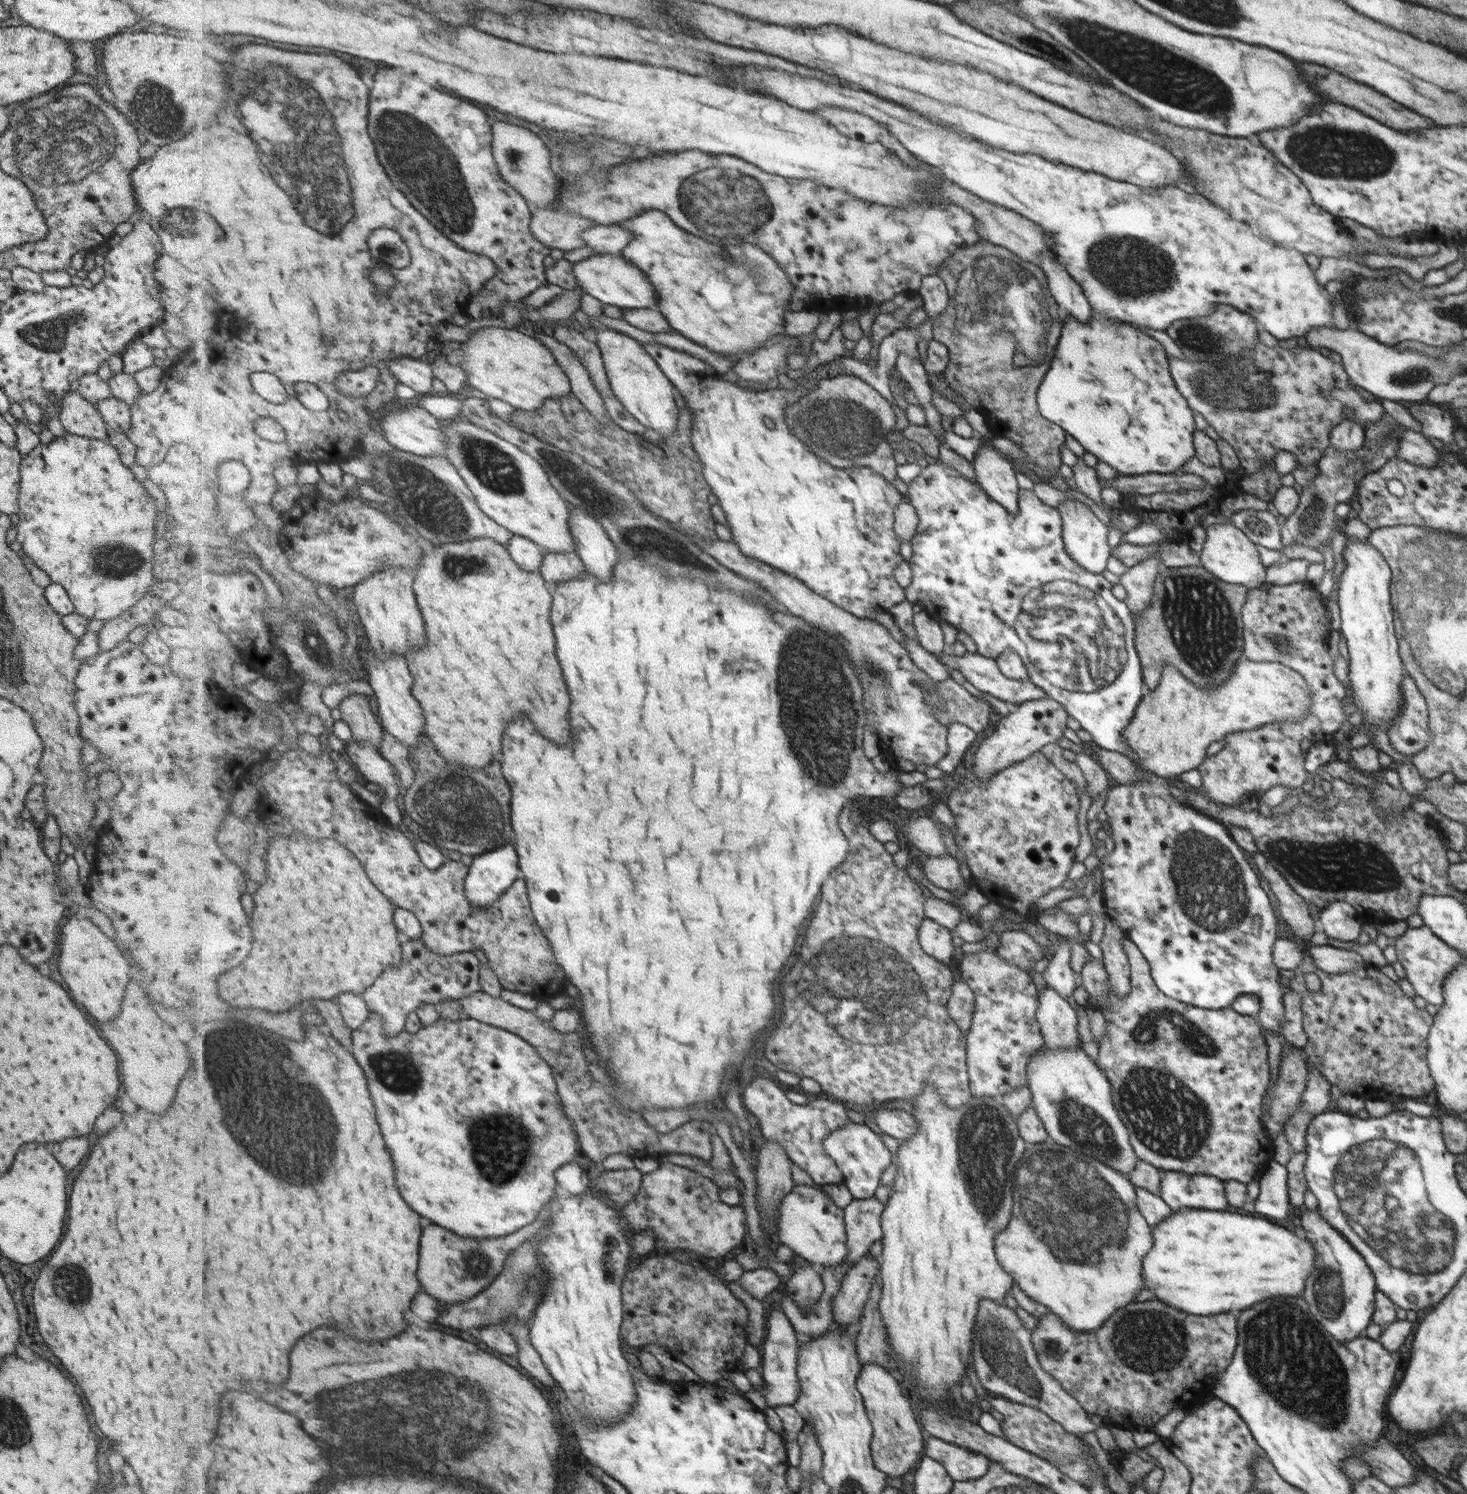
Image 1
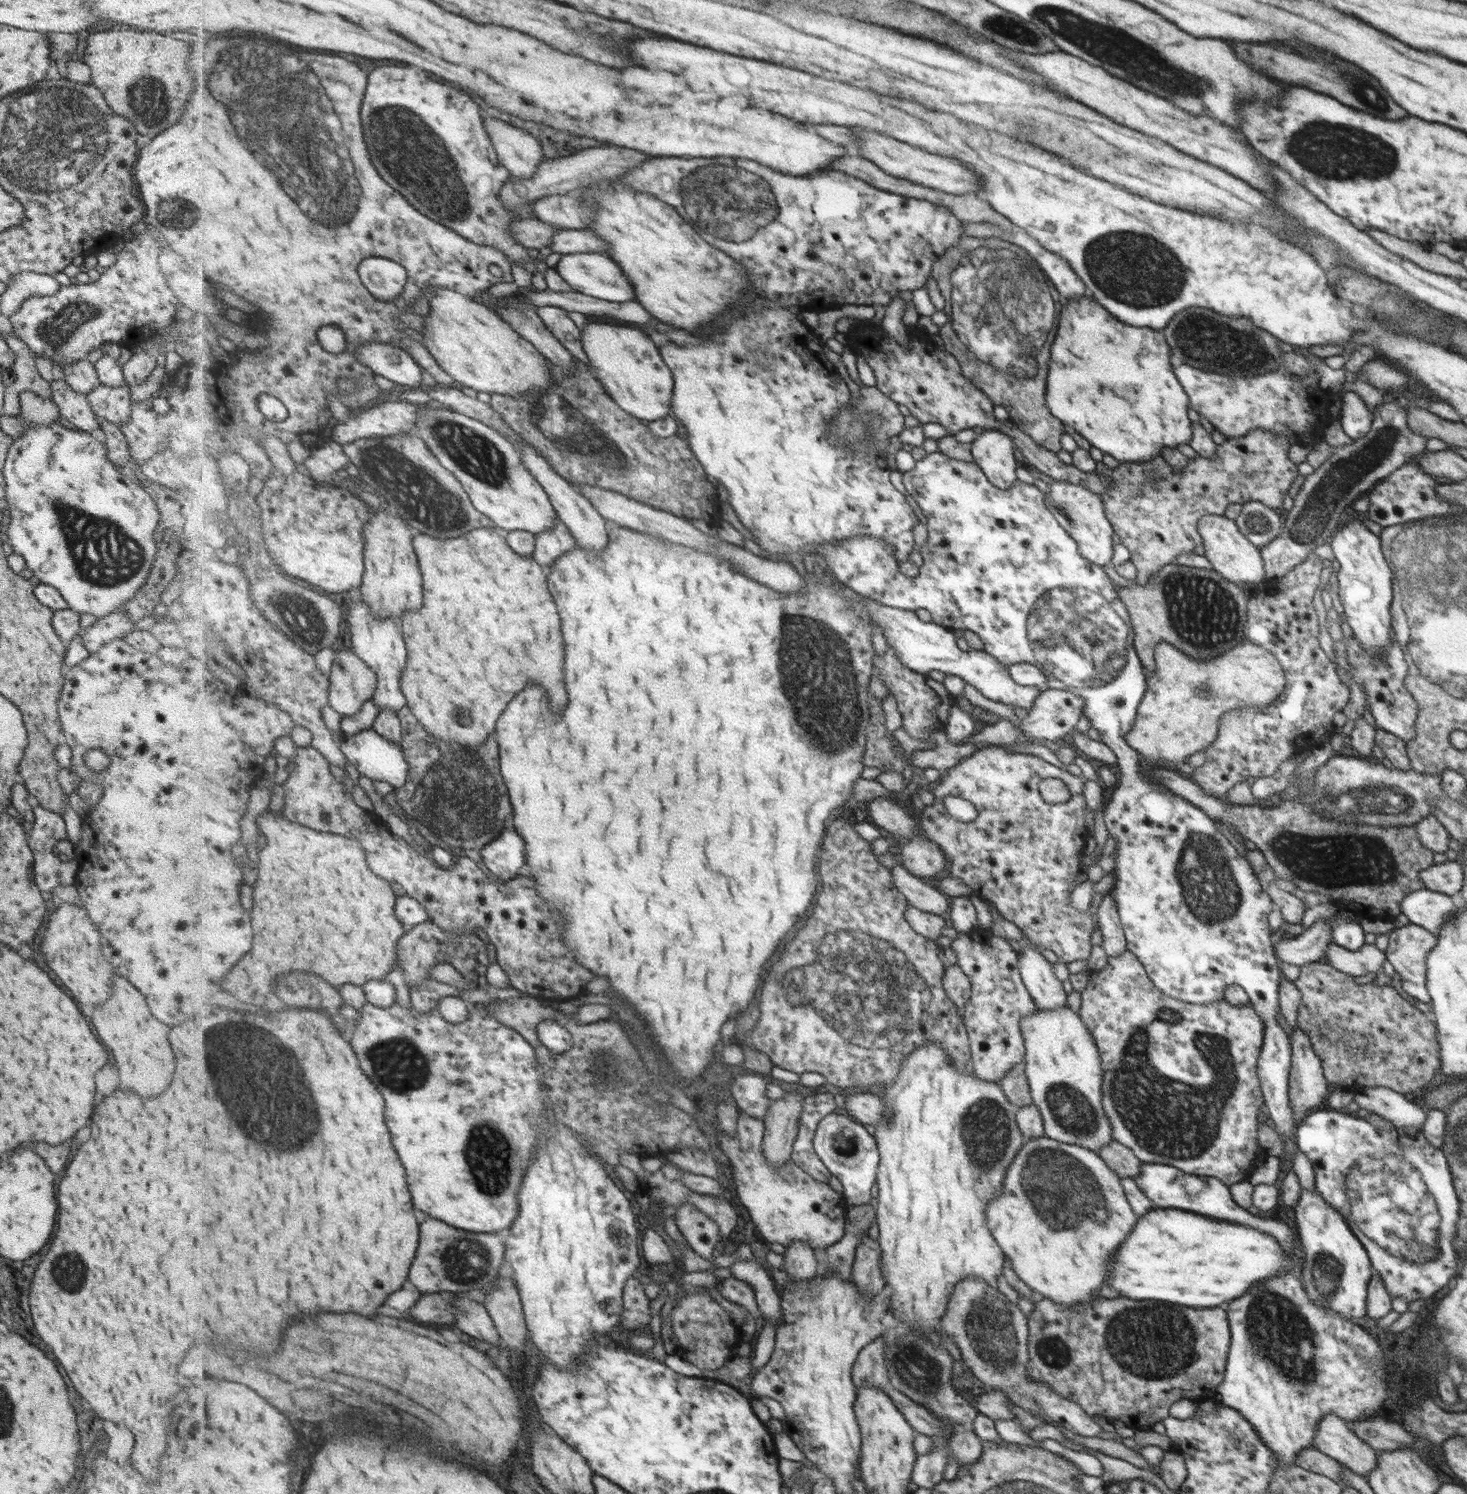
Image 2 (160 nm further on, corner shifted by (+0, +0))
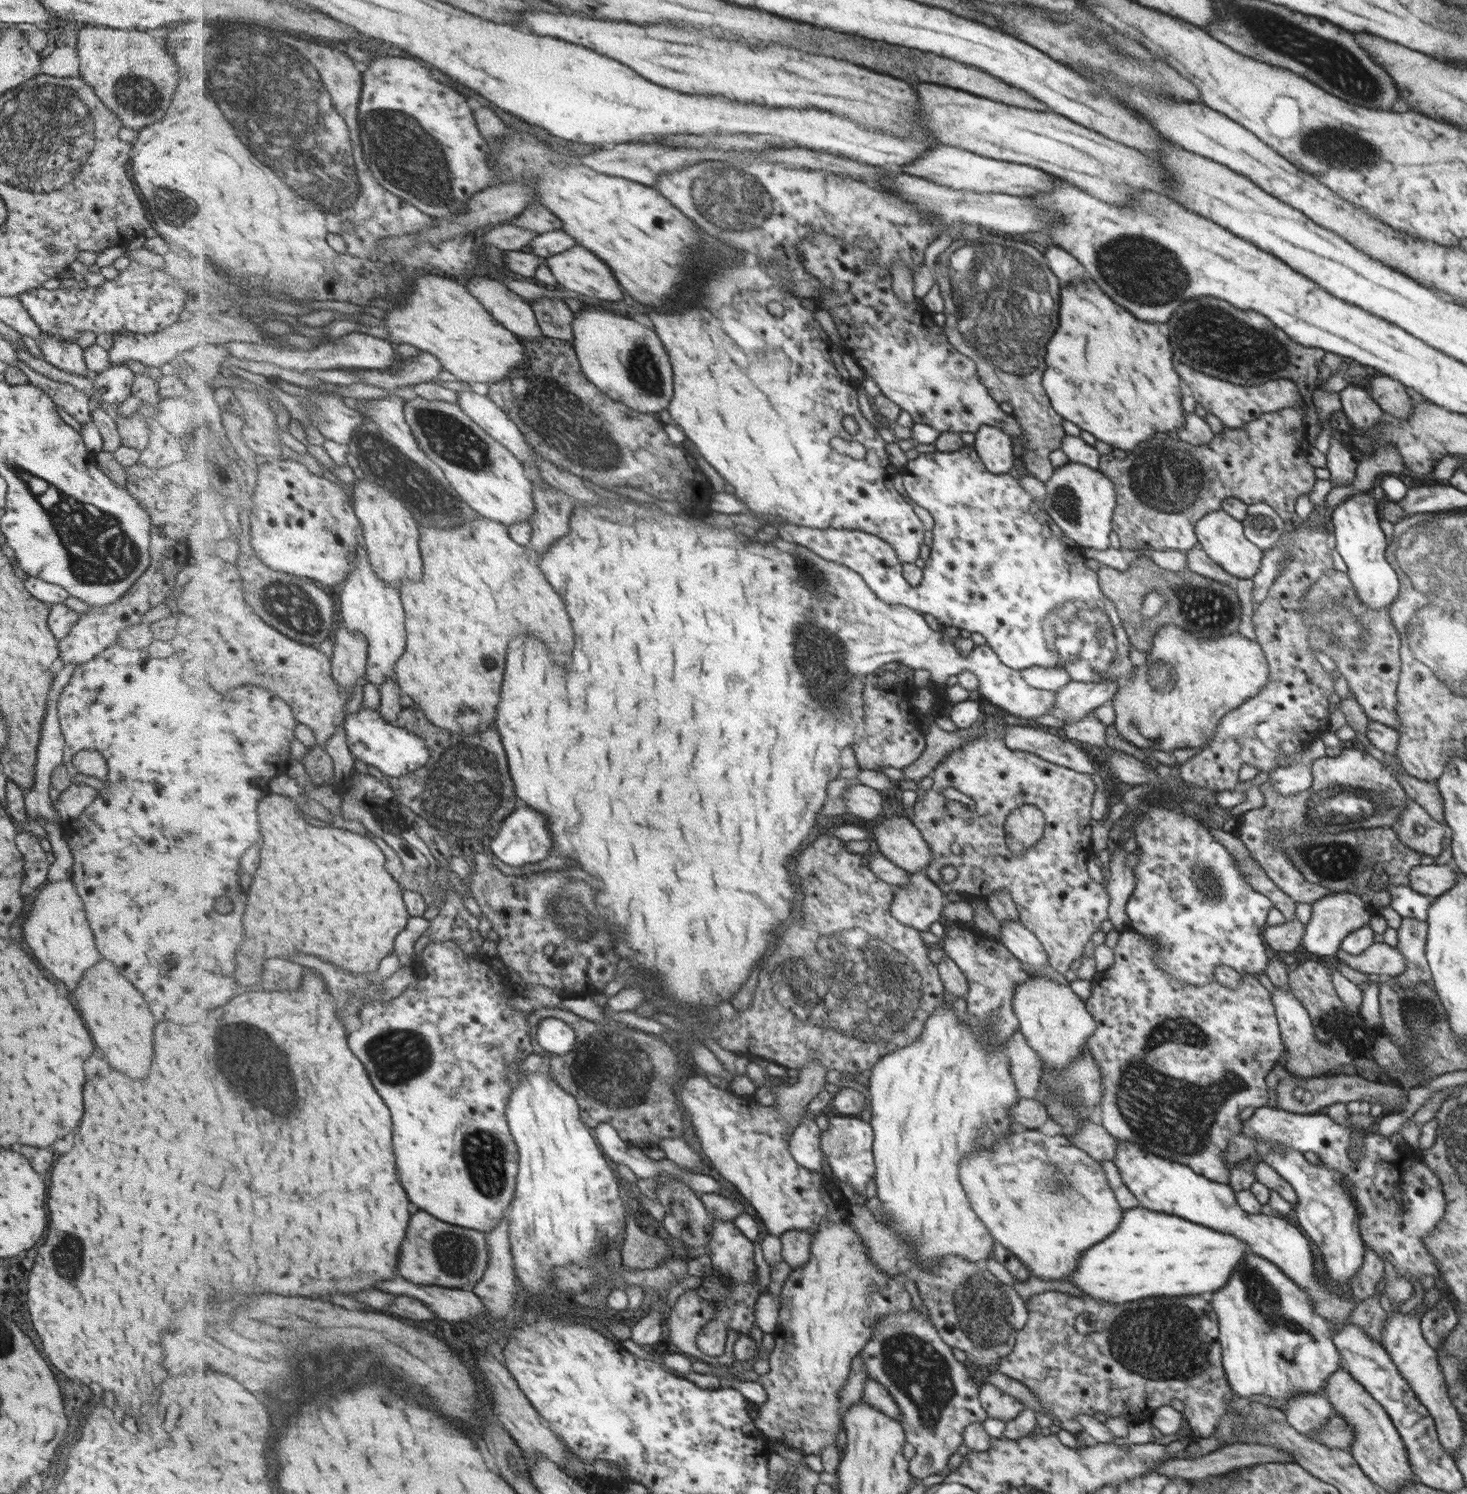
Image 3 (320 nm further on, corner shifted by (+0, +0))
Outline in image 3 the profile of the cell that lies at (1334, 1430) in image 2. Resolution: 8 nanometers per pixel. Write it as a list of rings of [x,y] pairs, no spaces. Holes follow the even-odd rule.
[[[1297,1394],[1297,1396],[1287,1400],[1282,1412],[1286,1417],[1285,1423],[1296,1429],[1297,1432],[1305,1434],[1307,1438],[1310,1438],[1319,1427],[1322,1427],[1327,1418],[1335,1416],[1335,1411],[1333,1411],[1327,1398],[1320,1394]]]

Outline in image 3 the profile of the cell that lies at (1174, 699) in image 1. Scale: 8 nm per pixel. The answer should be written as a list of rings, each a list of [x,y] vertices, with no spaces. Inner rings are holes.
[[[1167,623],[1161,625],[1152,636],[1152,646],[1146,654],[1145,664],[1135,666],[1132,675],[1116,690],[1116,693],[1112,697],[1113,708],[1115,708],[1115,712],[1129,712],[1129,714],[1131,714],[1131,716],[1129,716],[1129,722],[1133,722],[1135,726],[1139,726],[1141,732],[1151,726],[1151,734],[1153,734],[1153,730],[1159,730],[1159,736],[1163,736],[1163,732],[1167,732],[1167,736],[1179,736],[1179,748],[1195,748],[1196,746],[1203,746],[1203,744],[1211,738],[1216,730],[1218,721],[1222,719],[1222,716],[1224,716],[1226,712],[1237,708],[1241,703],[1245,702],[1245,700],[1256,695],[1267,682],[1268,660],[1264,656],[1264,651],[1260,647],[1260,644],[1257,644],[1257,641],[1249,640],[1238,632],[1227,633],[1227,636],[1219,635],[1218,637],[1211,638],[1200,637],[1199,635],[1193,636],[1193,633],[1189,634],[1187,629],[1182,629],[1173,623]]]

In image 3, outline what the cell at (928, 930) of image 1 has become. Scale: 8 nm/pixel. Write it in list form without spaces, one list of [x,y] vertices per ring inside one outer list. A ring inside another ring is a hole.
[[[923,872],[910,874],[905,886],[893,890],[890,914],[901,925],[925,932],[931,924],[940,922],[944,893]]]

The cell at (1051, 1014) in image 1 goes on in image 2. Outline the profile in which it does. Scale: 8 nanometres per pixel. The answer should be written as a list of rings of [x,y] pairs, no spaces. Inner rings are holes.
[[[1021,943],[1019,971],[1024,988],[1032,996],[1037,1009],[1052,1009],[1066,1005],[1061,981],[1053,974],[1051,957]]]

